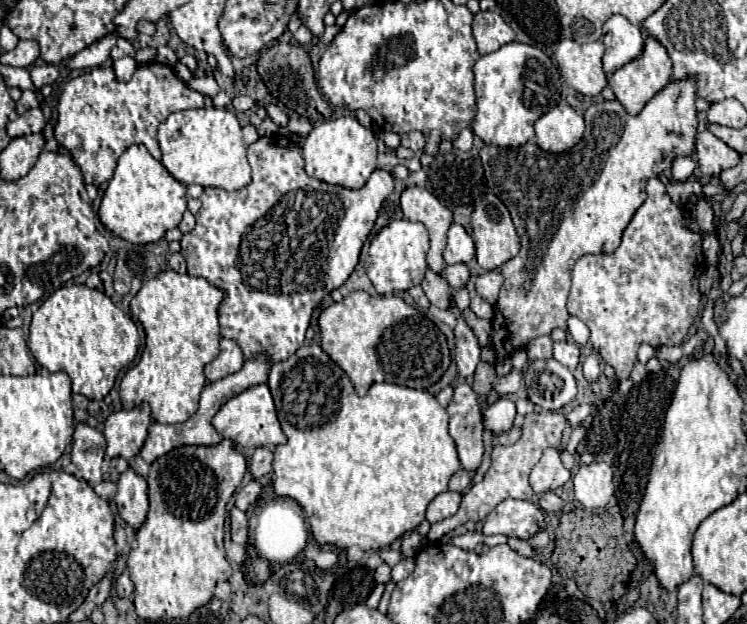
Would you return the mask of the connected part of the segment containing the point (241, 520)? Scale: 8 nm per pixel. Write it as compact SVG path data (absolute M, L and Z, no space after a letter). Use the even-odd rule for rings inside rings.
M239 508L231 510L231 538L237 544L245 544L247 542L247 516L245 512L241 512Z

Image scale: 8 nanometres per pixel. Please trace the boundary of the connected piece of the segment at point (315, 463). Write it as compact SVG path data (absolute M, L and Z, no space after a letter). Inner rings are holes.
M319 344L301 346L287 360L275 362L267 386L275 400L281 430L287 436L287 444L273 452L275 494L299 502L317 544L347 548L350 569L362 564L364 552L391 546L403 534L413 532L425 520L427 504L447 490L449 478L461 468L455 440L447 428L447 410L435 396L387 382L373 384L369 394L357 396L349 376Z

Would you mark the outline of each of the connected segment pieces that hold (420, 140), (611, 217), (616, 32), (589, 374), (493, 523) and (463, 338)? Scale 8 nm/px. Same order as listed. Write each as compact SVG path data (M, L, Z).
M409 132L409 134L403 134L403 136L401 136L401 146L411 148L413 152L423 150L423 146L425 146L425 136L423 136L421 132Z
M695 76L671 80L659 90L637 116L629 116L619 100L603 100L591 104L585 112L585 136L569 152L551 154L541 150L535 142L517 148L499 148L483 144L479 158L485 168L487 186L509 208L513 224L521 236L521 250L515 258L501 266L505 284L495 304L491 348L481 350L483 360L501 360L509 352L525 346L525 342L551 334L553 328L567 330L569 312L565 308L571 286L571 268L583 254L613 252L621 244L621 234L637 208L645 202L645 184L649 178L663 174L679 156L691 156L697 134L697 84Z
M611 16L603 26L603 44L607 48L603 56L603 70L611 76L643 50L641 28L631 24L625 16Z
M589 354L583 362L583 376L589 384L597 384L601 378L601 362L597 358L597 354Z
M503 500L483 522L483 534L505 534L529 538L545 526L543 512L527 500Z
M453 306L457 314L457 328L455 328L455 360L457 360L457 372L465 372L465 376L473 376L475 368L479 364L479 342L473 334L473 330L465 324L461 318L461 312Z

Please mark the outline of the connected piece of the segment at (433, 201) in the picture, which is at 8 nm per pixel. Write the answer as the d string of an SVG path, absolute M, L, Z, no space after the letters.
M411 186L405 188L401 194L401 210L407 220L419 220L425 224L431 248L427 252L427 264L435 272L441 274L443 270L443 248L445 248L445 234L453 222L451 212L425 188Z

